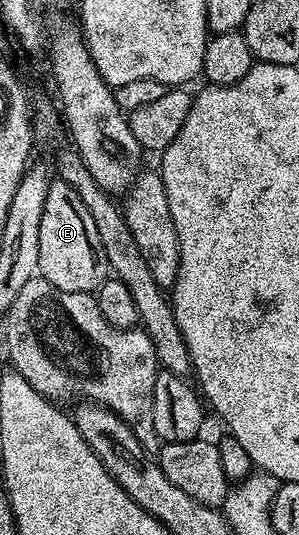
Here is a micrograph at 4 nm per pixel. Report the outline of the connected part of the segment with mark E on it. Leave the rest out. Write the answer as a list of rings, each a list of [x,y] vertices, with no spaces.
[[[53,181],[46,193],[42,226],[38,229],[38,265],[43,279],[66,293],[95,293],[110,275],[94,218],[78,193],[61,181]]]

